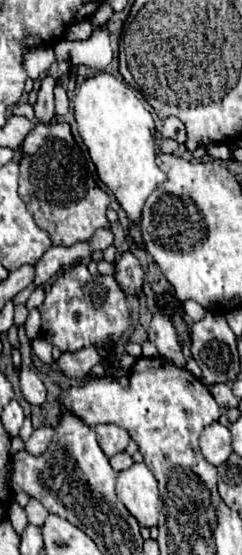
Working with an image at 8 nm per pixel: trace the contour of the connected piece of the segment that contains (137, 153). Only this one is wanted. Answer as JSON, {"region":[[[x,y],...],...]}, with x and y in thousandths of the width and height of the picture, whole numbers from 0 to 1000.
{"region":[[[442,130],[360,141],[318,155],[302,198],[326,245],[368,270],[409,324],[475,350],[483,364],[517,378],[533,396],[533,429],[566,447],[599,450],[574,414],[583,375],[607,353],[690,321],[640,295],[640,223],[616,198],[550,159]]]}

